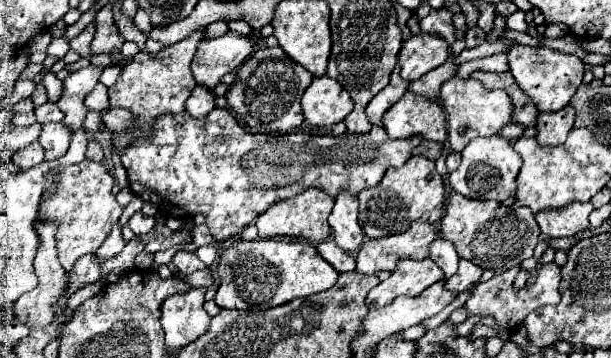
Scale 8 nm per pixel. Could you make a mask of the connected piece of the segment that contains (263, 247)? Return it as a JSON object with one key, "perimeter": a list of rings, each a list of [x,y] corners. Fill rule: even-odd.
{"perimeter":[[[241,240],[237,246],[223,250],[217,262],[219,290],[215,302],[221,308],[269,310],[273,306],[329,290],[339,272],[317,256],[315,246],[289,240]]]}

